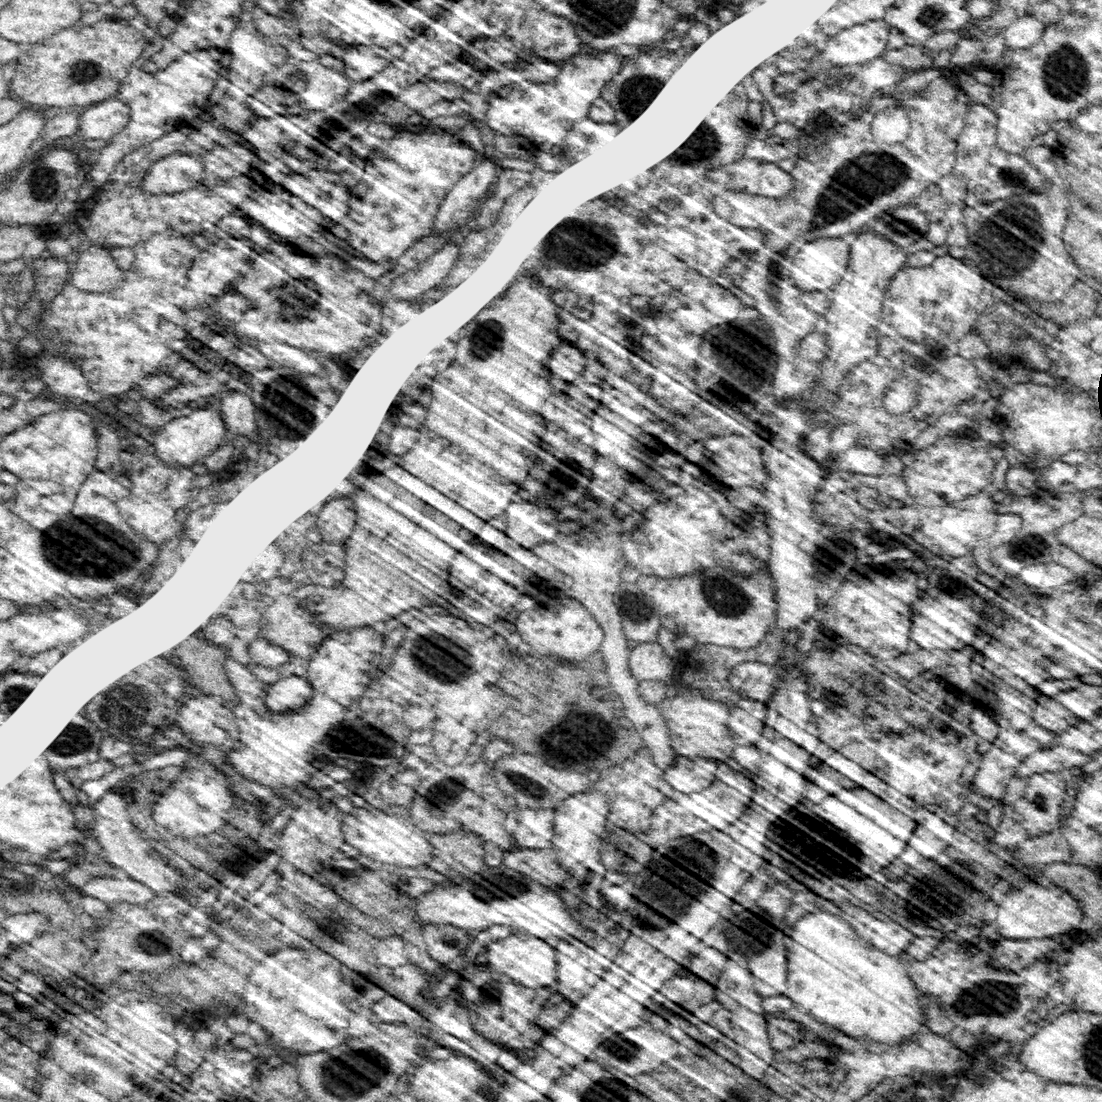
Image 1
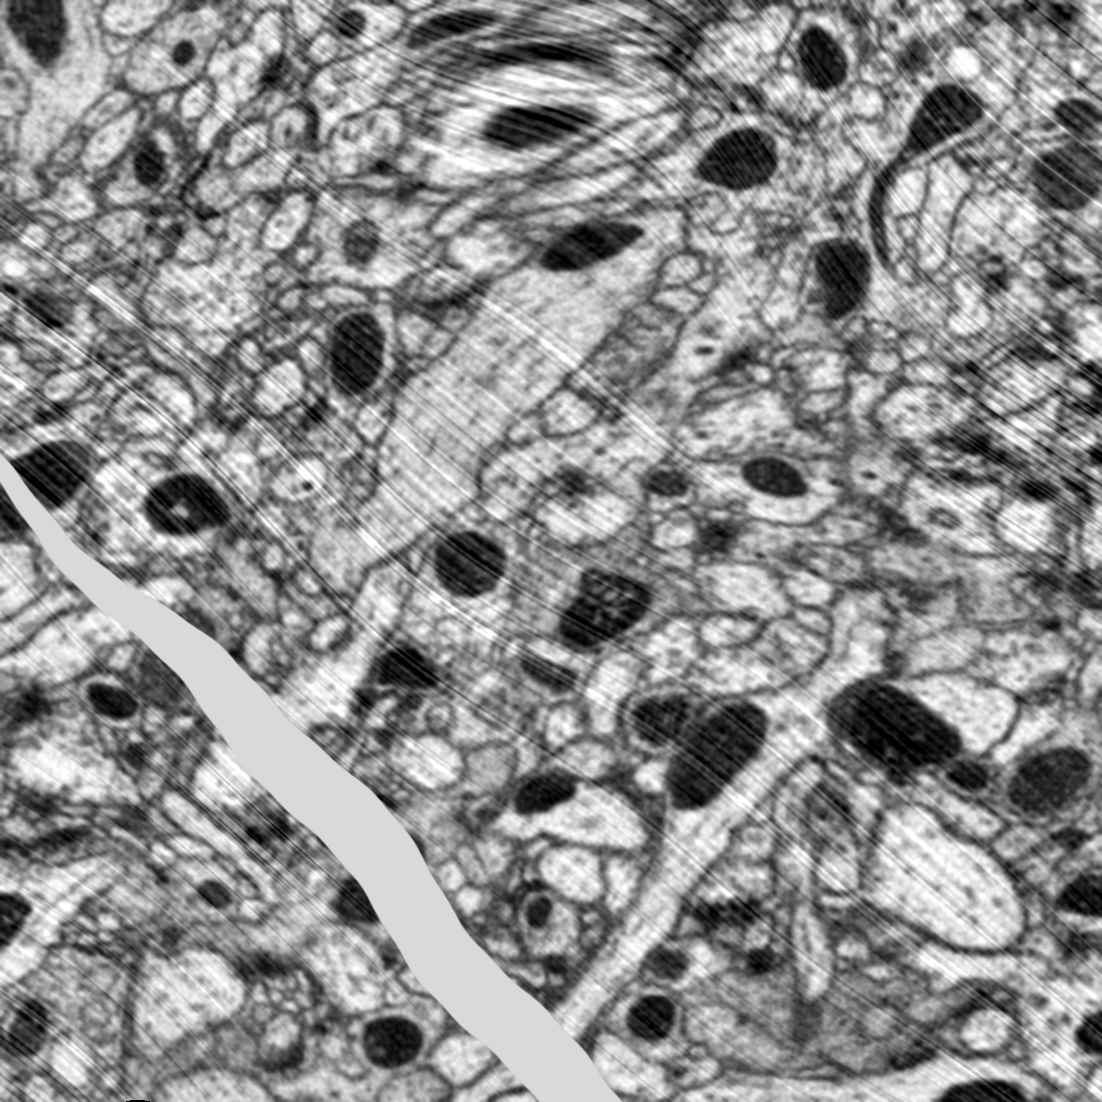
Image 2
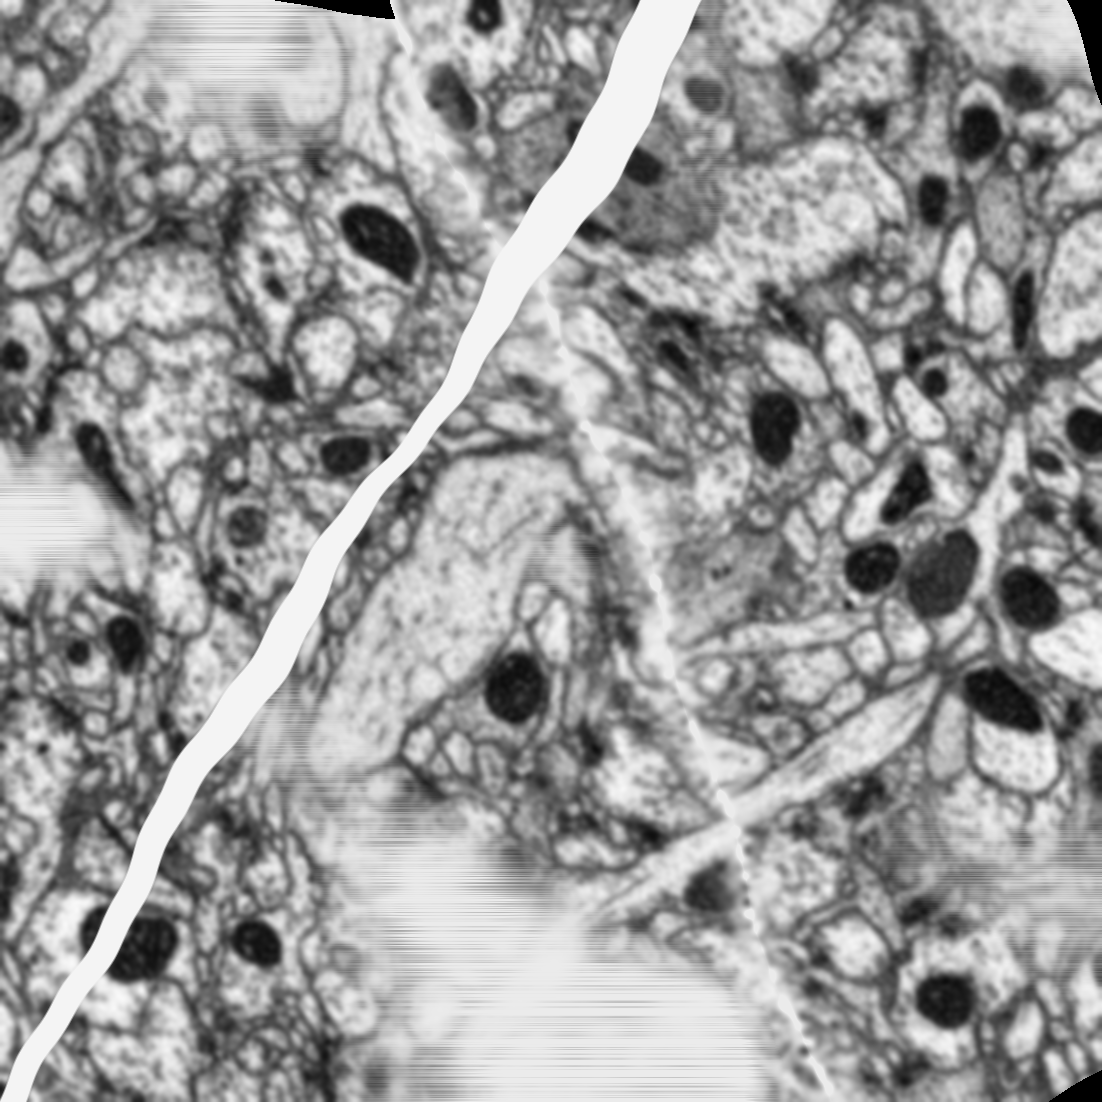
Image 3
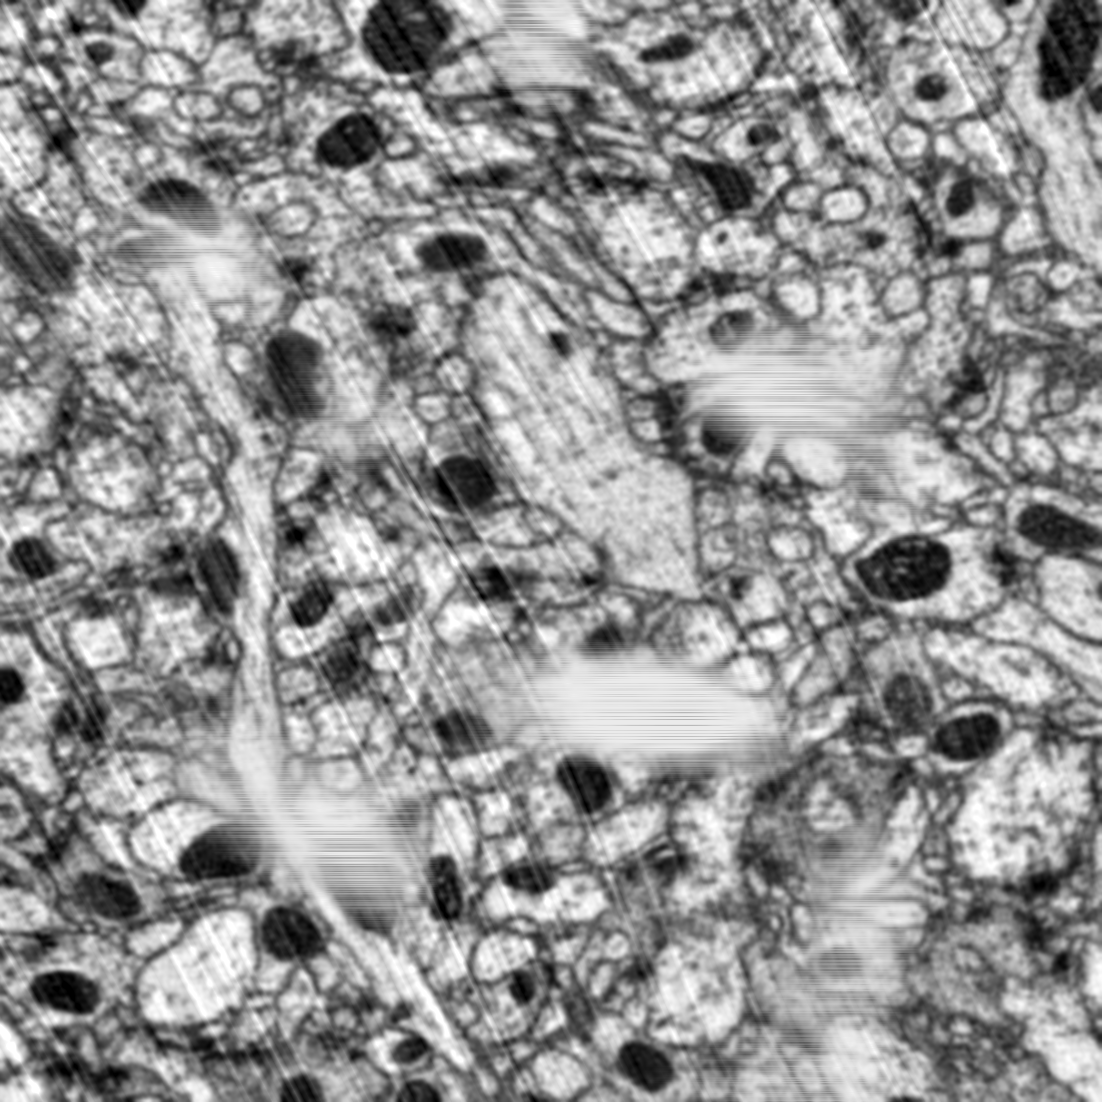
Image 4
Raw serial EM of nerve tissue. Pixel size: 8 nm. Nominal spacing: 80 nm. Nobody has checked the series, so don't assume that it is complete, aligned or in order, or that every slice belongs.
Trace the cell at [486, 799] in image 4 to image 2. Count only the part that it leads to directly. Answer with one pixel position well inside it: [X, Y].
[563, 725]

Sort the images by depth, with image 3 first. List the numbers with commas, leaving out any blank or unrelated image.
3, 4, 1, 2

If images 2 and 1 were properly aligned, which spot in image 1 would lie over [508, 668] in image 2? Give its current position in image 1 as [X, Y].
[478, 767]

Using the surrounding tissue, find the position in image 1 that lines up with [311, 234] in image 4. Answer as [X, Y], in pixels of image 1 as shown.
[720, 225]

